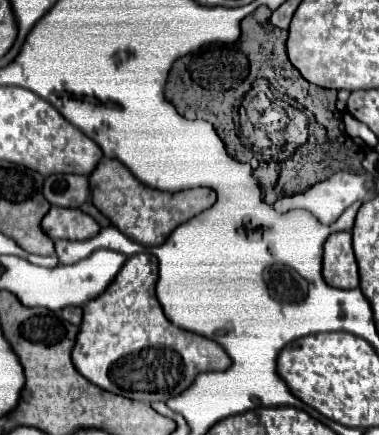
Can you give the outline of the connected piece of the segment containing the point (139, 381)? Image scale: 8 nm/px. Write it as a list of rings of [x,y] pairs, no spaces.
[[[150,253],[132,255],[124,263],[120,273],[116,275],[112,285],[106,289],[106,293],[92,299],[90,303],[86,303],[80,333],[76,337],[76,347],[72,351],[74,367],[88,381],[92,381],[94,385],[98,385],[110,393],[118,393],[122,397],[136,399],[142,403],[168,401],[168,399],[180,395],[182,391],[186,391],[200,373],[226,371],[232,365],[230,357],[216,341],[212,341],[204,335],[192,333],[192,331],[184,331],[166,319],[166,315],[156,299],[156,291],[154,291],[156,281],[158,281],[158,259]]]

